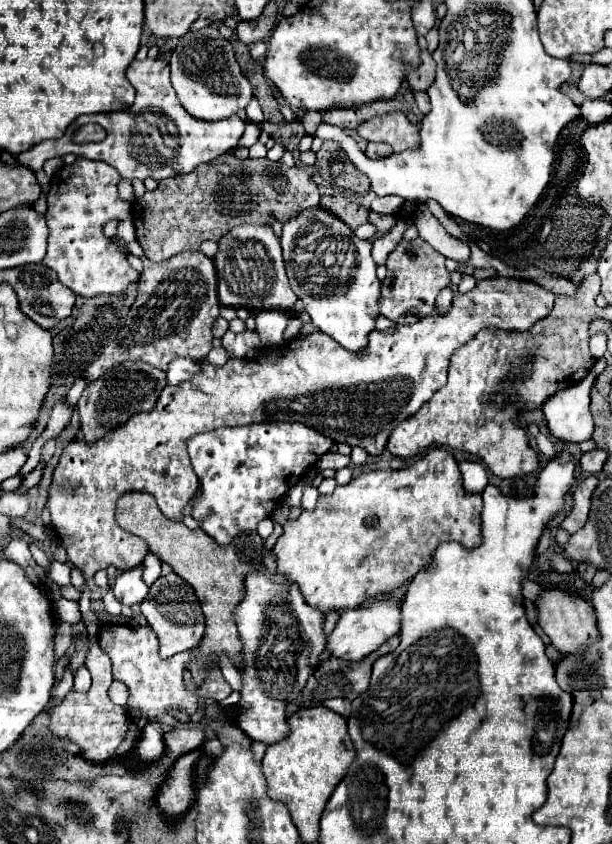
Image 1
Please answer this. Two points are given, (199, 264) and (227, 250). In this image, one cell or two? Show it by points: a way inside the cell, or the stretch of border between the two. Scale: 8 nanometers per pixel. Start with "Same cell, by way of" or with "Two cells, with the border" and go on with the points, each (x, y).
Two cells, with the border (213, 258), (216, 274), (218, 277), (218, 298), (220, 299), (221, 305)

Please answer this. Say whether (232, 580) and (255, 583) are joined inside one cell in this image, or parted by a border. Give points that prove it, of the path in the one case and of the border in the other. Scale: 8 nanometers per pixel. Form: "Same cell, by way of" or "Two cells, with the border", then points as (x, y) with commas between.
Two cells, with the border (239, 636), (233, 621), (232, 610), (240, 603), (241, 597), (244, 597), (244, 580), (246, 576), (261, 567), (262, 558), (265, 553)

